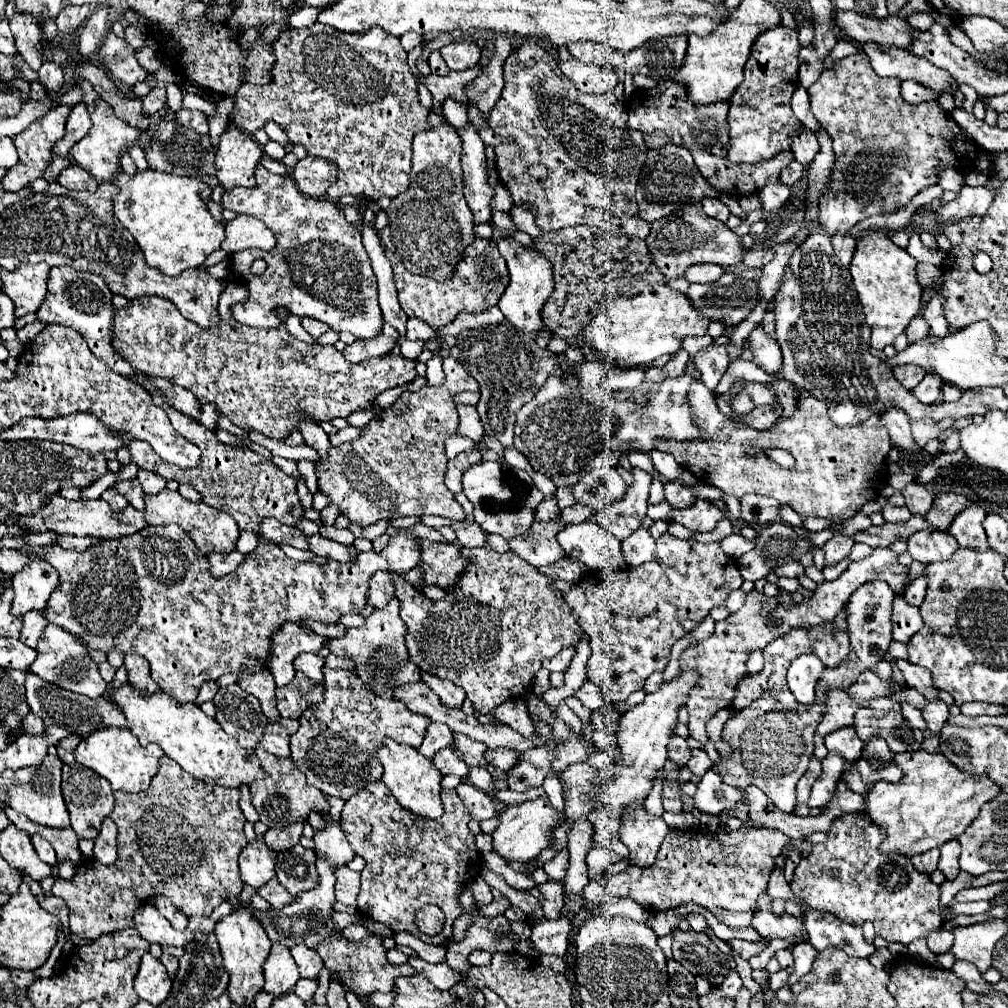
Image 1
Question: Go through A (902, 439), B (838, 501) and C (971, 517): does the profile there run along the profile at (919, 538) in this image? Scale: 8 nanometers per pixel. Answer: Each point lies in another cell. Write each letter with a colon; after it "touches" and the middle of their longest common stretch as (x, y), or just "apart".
A: apart
B: apart
C: touches (953, 537)

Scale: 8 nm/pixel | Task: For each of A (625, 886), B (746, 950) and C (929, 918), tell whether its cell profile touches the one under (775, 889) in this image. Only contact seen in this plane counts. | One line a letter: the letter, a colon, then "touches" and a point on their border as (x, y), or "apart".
A: touches (769, 878)
B: apart
C: touches (797, 895)

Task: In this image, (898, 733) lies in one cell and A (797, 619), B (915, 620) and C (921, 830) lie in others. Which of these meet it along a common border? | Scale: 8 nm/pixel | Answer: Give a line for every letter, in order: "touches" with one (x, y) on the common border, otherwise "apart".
A: apart
B: apart
C: touches (907, 751)

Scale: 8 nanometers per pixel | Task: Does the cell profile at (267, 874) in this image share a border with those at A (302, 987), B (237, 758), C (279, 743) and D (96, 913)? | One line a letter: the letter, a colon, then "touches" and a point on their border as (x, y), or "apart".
A: apart
B: apart
C: apart
D: touches (238, 864)

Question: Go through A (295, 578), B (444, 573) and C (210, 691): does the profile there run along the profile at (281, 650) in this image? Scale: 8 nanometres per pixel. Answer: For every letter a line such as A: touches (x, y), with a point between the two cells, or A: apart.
A: touches (272, 636)
B: apart
C: apart

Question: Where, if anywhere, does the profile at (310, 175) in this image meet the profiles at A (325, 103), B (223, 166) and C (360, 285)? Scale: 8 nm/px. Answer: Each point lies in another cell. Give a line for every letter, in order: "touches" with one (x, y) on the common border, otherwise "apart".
A: touches (333, 163)
B: apart
C: touches (301, 191)

